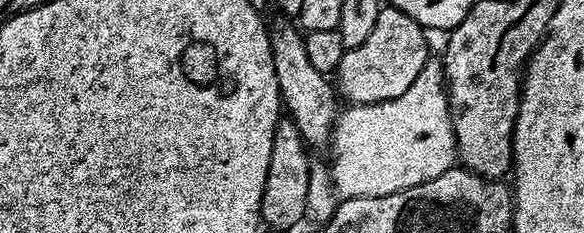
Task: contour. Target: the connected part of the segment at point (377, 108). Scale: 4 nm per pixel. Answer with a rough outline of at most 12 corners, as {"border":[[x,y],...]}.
{"border":[[440,61],[340,111],[335,189],[378,198],[458,161]]}

